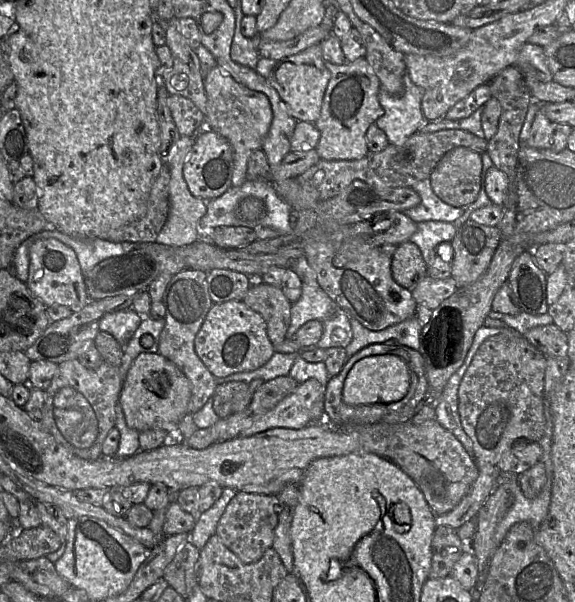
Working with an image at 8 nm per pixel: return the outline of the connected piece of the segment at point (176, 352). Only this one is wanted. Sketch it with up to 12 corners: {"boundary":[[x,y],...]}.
{"boundary":[[207,273],[173,275],[161,302],[158,354],[191,384],[188,413],[213,396],[216,378],[195,337],[213,305]]}

